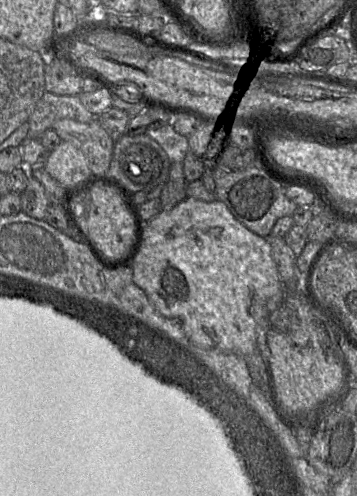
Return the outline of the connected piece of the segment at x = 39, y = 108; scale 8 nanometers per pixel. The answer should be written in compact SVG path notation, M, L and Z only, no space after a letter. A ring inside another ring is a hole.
M45 90L28 120L28 138L40 135L60 119L91 122L95 116L82 104L78 95L57 95Z

